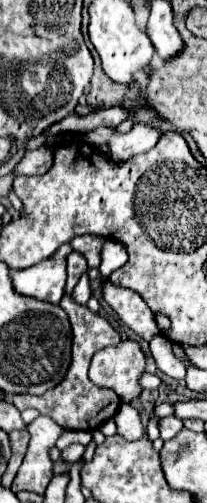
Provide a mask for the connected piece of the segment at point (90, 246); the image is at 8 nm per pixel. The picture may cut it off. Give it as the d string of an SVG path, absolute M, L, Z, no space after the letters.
M76 236L72 240L72 246L76 252L80 252L88 260L88 268L98 268L100 266L100 252L104 246L104 238L100 236Z

